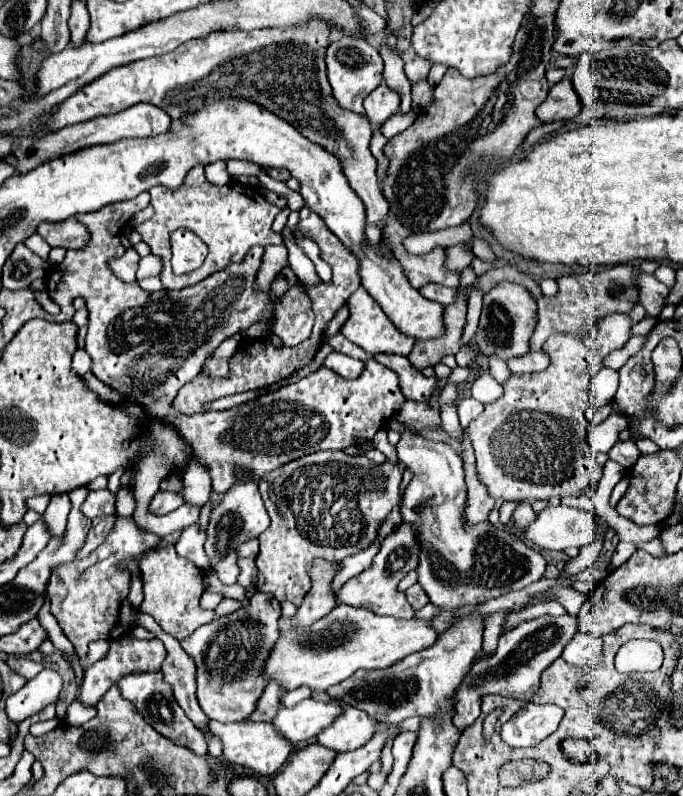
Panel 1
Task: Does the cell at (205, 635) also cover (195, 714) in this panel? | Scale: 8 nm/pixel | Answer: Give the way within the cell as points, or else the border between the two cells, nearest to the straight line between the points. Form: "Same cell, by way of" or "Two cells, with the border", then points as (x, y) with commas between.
Two cells, with the border (180, 641), (180, 646), (182, 646), (184, 652), (195, 660), (197, 666), (198, 704), (204, 711), (204, 714), (206, 714), (207, 719)

